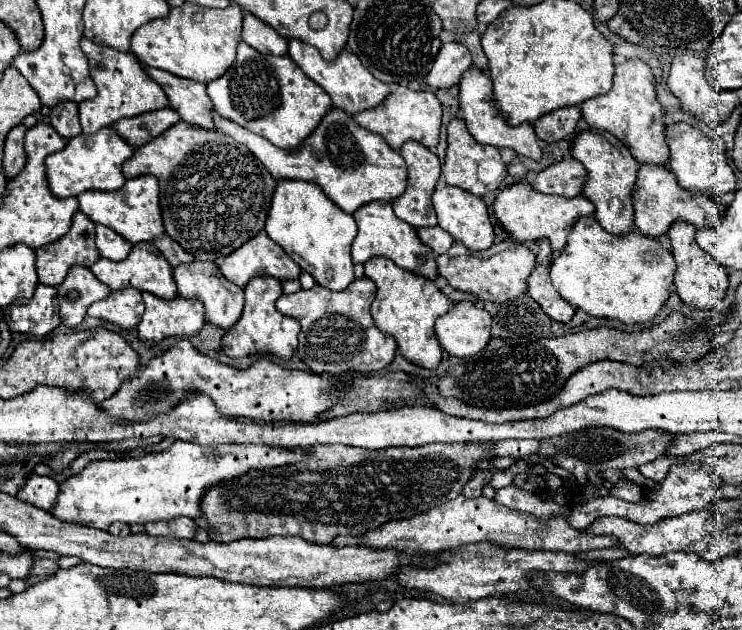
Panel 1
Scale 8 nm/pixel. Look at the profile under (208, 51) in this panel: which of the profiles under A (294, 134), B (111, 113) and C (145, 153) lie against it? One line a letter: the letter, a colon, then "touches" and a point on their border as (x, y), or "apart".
A: touches (236, 52)
B: touches (137, 57)
C: apart

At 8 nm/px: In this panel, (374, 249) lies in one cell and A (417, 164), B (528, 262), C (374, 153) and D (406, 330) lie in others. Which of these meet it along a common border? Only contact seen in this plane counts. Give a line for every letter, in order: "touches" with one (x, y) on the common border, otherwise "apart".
A: touches (399, 217)
B: touches (437, 266)
C: touches (369, 202)
D: touches (400, 267)

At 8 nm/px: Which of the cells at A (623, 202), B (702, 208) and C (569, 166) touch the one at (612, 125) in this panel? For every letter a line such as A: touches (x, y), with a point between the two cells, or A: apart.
A: touches (635, 158)
B: touches (654, 164)
C: apart

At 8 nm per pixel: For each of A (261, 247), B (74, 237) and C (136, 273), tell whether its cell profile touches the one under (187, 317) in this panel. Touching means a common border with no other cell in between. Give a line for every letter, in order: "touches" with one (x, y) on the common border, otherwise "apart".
A: apart
B: apart
C: touches (157, 296)

